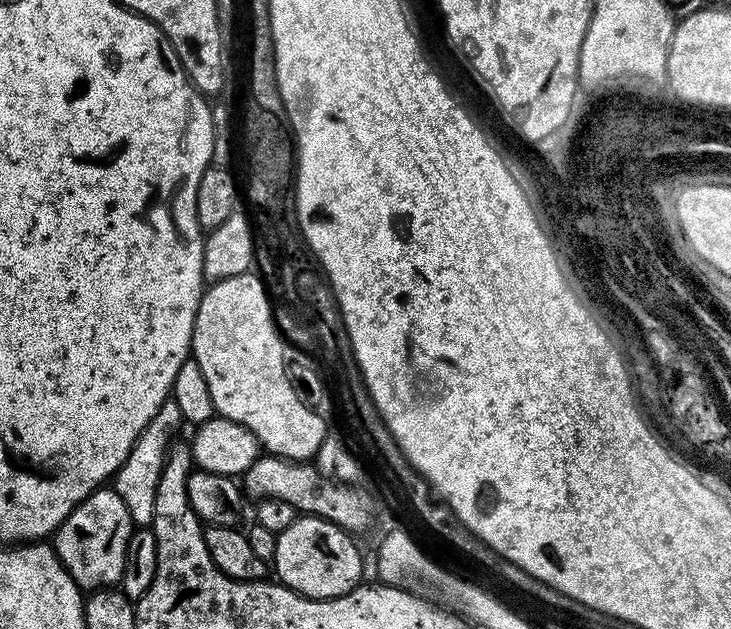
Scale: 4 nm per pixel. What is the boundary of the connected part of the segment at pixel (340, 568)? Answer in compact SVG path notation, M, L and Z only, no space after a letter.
M300 514L290 521L286 527L275 533L276 549L272 552L271 563L274 565L275 579L294 590L300 596L308 596L312 600L333 600L353 592L361 583L360 575L364 572L364 560L356 549L356 544L351 535L338 527L333 520L325 520L323 516L315 514Z

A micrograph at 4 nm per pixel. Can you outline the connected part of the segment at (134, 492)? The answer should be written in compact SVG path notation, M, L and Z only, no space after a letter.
M171 398L164 400L154 416L141 434L144 440L137 440L136 454L128 456L114 477L114 487L119 497L126 502L132 523L135 527L151 527L154 515L154 498L157 496L157 486L164 468L164 458L167 455L168 445L173 439L172 434L183 423L183 416L178 404Z

